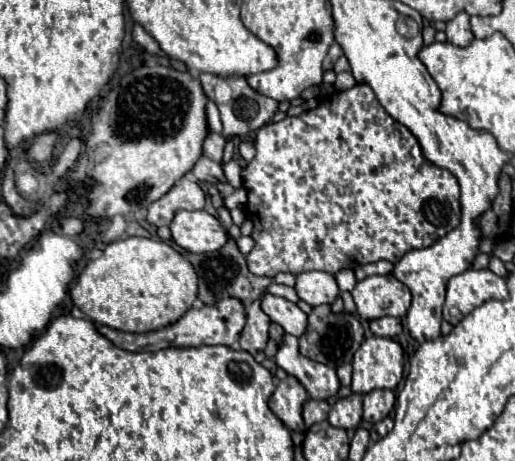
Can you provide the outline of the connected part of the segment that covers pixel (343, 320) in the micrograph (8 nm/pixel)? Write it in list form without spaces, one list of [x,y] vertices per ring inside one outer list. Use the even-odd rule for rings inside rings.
[[[317,305],[313,307],[313,311],[307,315],[309,317],[309,325],[307,325],[307,331],[299,337],[299,347],[301,347],[301,353],[313,361],[319,361],[319,363],[325,363],[333,369],[341,367],[345,361],[351,363],[353,359],[353,353],[359,349],[361,341],[365,339],[363,335],[363,327],[359,323],[359,319],[347,311],[341,313],[333,313],[331,311],[331,305]]]

